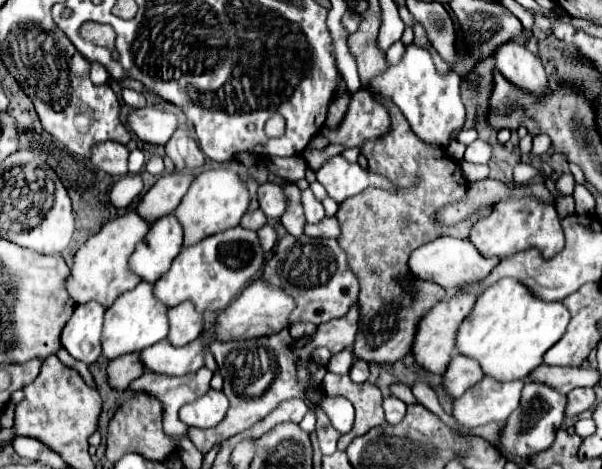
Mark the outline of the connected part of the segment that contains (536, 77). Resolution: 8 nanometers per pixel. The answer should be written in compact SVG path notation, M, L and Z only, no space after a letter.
M509 40L493 52L493 58L497 70L513 84L527 88L535 96L541 96L547 90L547 74L539 56L529 52L523 44Z

